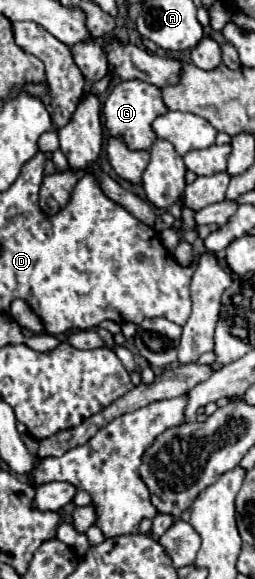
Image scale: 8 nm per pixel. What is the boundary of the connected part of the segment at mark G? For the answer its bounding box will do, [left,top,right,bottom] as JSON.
[104,80,168,150]

